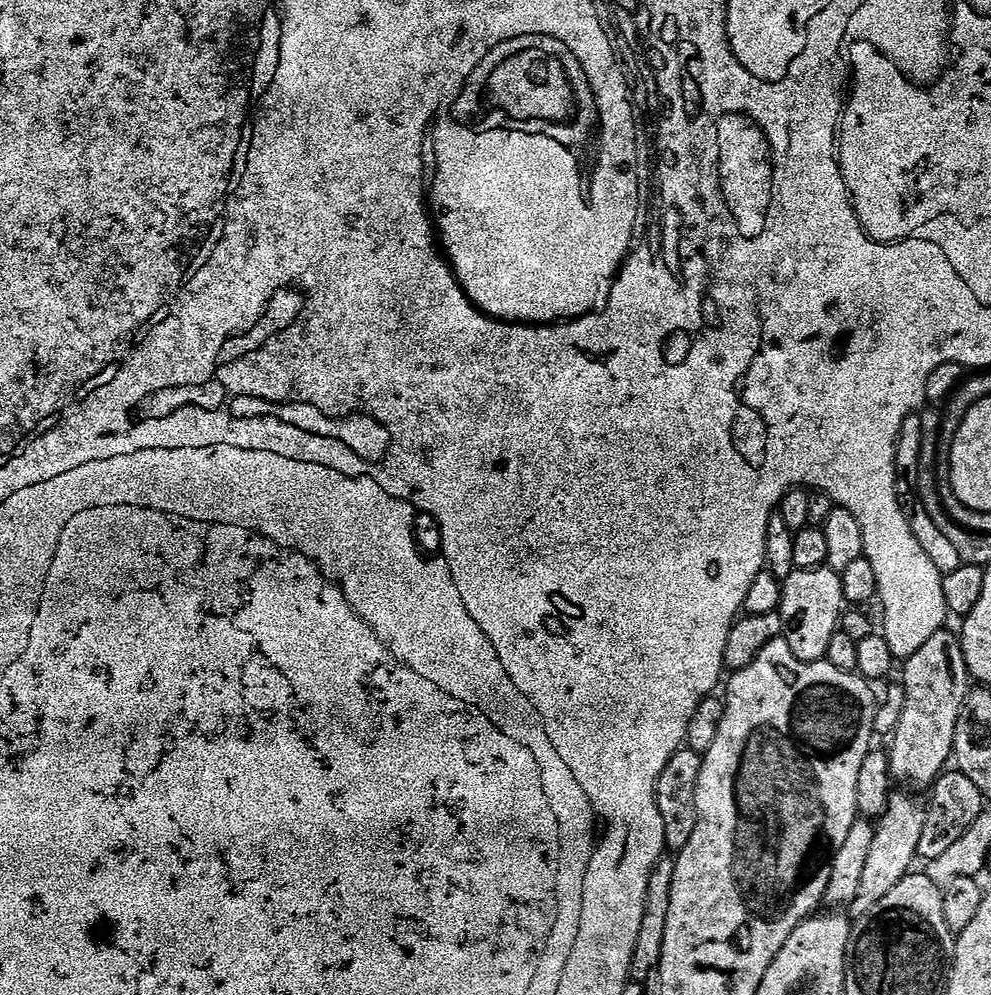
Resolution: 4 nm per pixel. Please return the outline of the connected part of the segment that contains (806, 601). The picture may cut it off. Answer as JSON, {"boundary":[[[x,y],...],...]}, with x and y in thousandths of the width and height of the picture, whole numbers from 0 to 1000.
{"boundary":[[[835,569],[817,573],[804,571],[789,586],[791,592],[786,613],[791,626],[789,642],[797,649],[797,653],[801,653],[801,661],[809,665],[820,667],[832,662],[838,653],[838,644],[848,634],[848,622],[854,614],[848,576]]]}

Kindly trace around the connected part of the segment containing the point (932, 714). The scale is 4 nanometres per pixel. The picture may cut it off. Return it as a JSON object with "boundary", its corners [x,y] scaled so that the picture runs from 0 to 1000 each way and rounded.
{"boundary":[[[951,633],[911,664],[912,713],[900,740],[900,752],[895,753],[901,781],[913,784],[924,792],[935,793],[943,788],[950,776],[962,763],[963,734],[973,714],[979,694],[979,680],[968,638]]]}

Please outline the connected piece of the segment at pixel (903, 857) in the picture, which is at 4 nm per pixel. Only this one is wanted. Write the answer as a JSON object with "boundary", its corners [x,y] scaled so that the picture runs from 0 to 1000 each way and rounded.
{"boundary":[[[908,794],[901,795],[896,813],[891,820],[887,821],[884,828],[882,846],[878,850],[878,858],[874,865],[870,887],[866,894],[866,903],[858,910],[858,917],[861,922],[867,923],[875,919],[882,910],[890,907],[910,882],[921,875],[920,867],[925,867],[926,846],[930,846],[930,830],[932,829],[933,809],[928,808],[920,800]]]}

